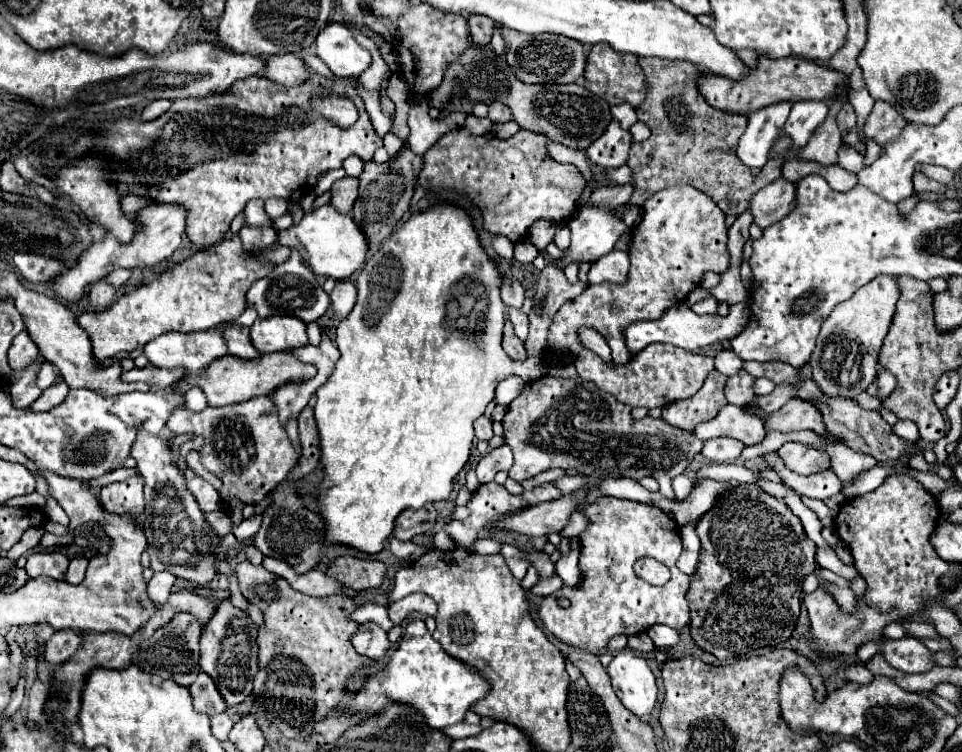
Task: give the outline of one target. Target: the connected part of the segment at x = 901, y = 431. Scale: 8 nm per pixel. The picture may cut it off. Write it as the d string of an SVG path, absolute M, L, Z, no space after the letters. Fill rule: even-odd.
M900 419L894 427L894 433L906 441L918 441L918 427L914 421L906 421L906 419Z

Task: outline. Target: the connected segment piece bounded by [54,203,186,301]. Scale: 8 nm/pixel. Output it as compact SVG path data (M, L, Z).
M156 203L156 205L148 205L146 209L142 209L138 213L138 223L142 225L142 231L136 235L136 241L132 241L132 245L120 245L114 239L102 239L102 241L94 241L92 249L88 249L88 253L84 253L84 257L80 257L80 265L76 265L76 269L70 269L68 273L60 275L54 279L54 291L68 299L68 301L80 301L80 297L84 295L84 289L92 283L96 283L98 279L102 279L104 275L108 275L114 269L126 267L152 267L158 261L170 257L176 247L182 243L182 233L186 227L186 209L178 203Z

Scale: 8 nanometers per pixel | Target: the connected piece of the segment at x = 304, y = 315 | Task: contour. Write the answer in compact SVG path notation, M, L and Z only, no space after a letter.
M292 251L292 255L284 263L276 265L264 279L258 279L248 289L246 303L248 303L248 307L256 309L260 319L274 317L274 315L292 315L292 317L298 317L298 319L310 323L326 313L326 309L330 305L330 297L320 287L316 275L300 261L300 255L296 251Z

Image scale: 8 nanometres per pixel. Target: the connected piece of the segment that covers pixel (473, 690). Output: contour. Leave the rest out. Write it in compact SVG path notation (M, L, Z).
M412 619L388 665L378 675L366 681L364 689L358 693L358 699L354 699L348 709L352 713L364 711L368 715L374 715L390 701L404 701L408 705L414 705L426 717L428 725L432 725L434 729L444 729L448 725L462 723L466 711L476 701L486 697L488 691L488 679L478 669L448 655L430 635L426 623L422 619Z

